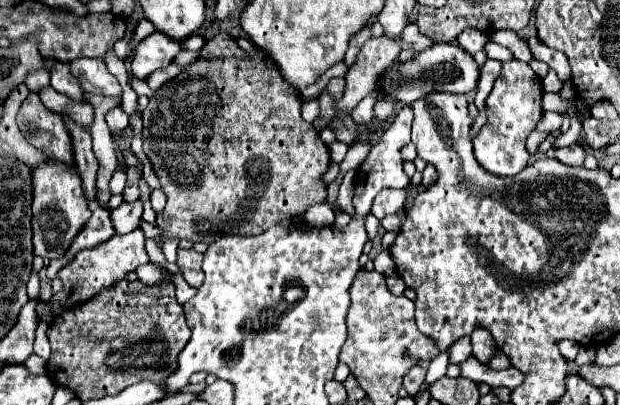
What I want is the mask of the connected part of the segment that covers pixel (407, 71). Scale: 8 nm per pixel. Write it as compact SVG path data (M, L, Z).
M452 42L452 44L432 44L430 48L414 54L406 62L396 62L384 70L384 76L378 78L376 88L384 94L384 100L400 102L404 106L410 106L414 100L428 92L450 92L450 94L468 94L476 88L476 82L480 78L480 70L470 54L464 54L464 50Z

